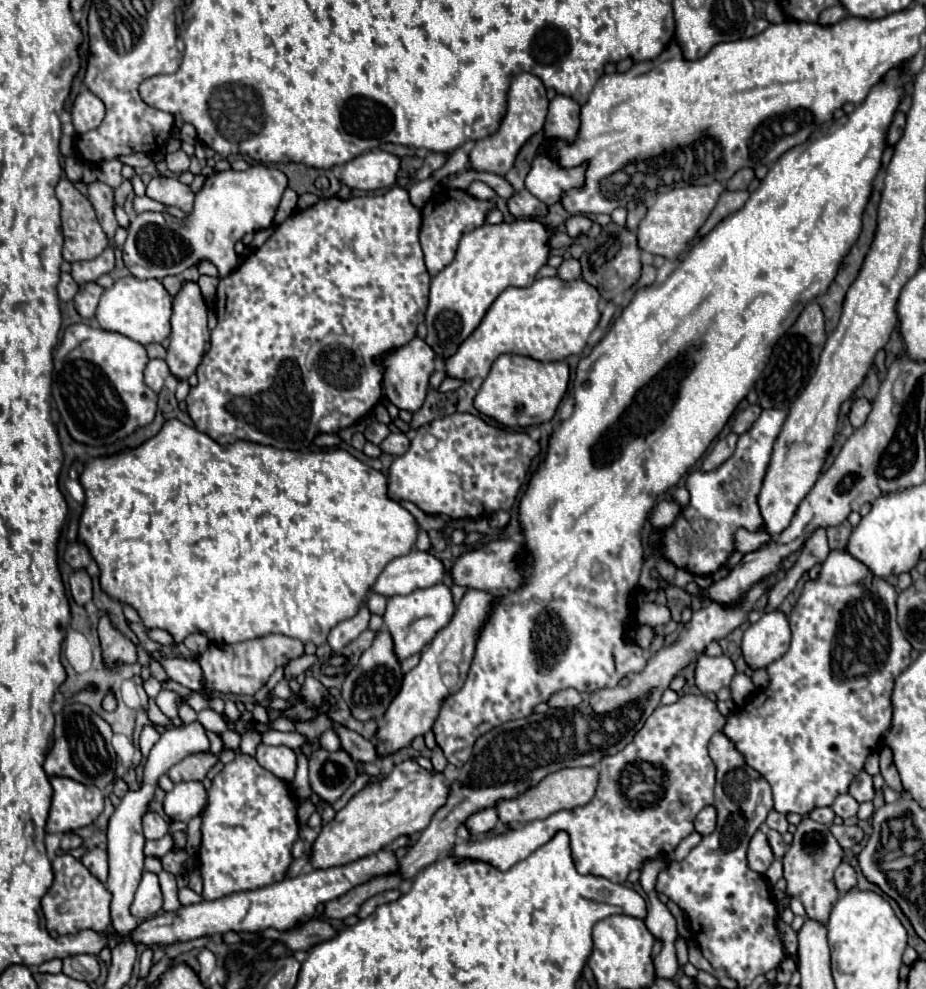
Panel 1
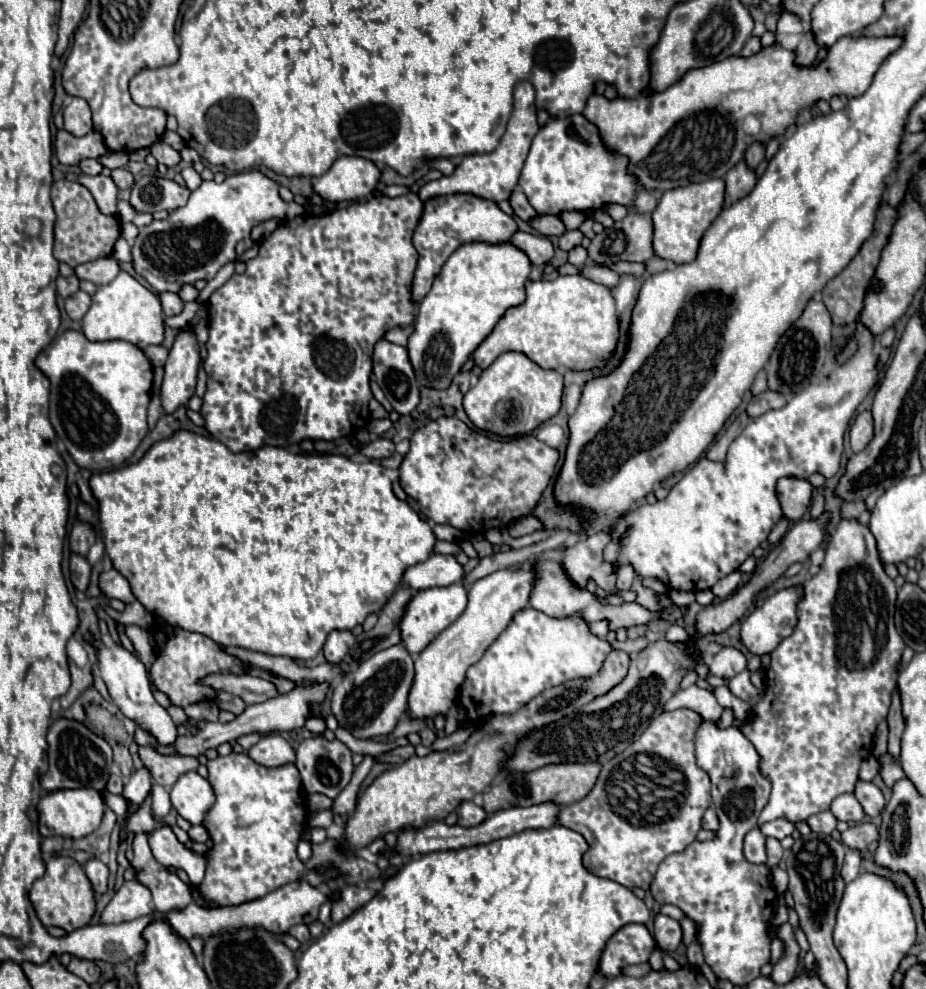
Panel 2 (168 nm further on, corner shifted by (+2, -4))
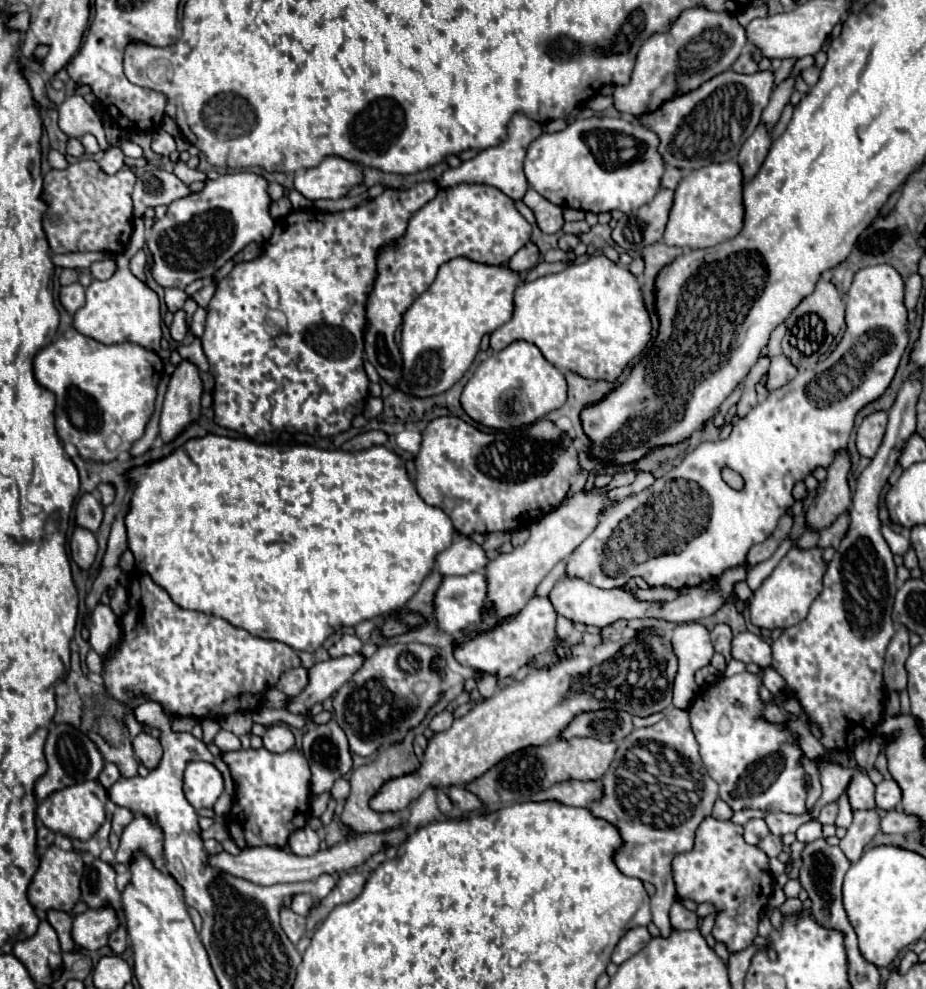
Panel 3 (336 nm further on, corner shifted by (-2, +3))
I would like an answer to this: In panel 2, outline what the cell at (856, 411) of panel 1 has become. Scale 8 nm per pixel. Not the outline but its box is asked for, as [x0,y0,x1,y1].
[849,412,873,454]

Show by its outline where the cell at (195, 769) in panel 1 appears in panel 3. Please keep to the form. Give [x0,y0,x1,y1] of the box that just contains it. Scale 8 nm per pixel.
[133,733,163,771]

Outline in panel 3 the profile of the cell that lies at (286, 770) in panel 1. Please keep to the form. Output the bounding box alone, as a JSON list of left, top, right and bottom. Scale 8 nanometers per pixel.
[263,725,295,753]

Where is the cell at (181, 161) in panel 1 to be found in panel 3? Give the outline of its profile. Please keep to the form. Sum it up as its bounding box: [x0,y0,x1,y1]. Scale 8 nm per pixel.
[151,129,175,155]

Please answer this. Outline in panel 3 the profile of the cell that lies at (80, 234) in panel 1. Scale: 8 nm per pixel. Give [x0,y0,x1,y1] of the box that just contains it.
[43,159,135,253]

